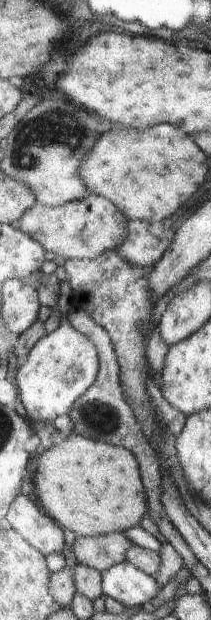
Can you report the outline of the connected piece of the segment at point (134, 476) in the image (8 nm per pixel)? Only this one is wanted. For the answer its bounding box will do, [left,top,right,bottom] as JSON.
[34,430,150,537]

